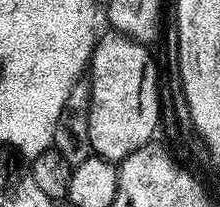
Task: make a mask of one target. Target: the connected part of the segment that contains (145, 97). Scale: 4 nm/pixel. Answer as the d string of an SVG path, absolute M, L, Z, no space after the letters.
M116 30L108 31L102 31L98 35L97 45L93 47L93 106L89 133L96 155L104 160L120 162L158 135L159 125L162 123L161 89L159 77L157 78L157 64L149 53L150 49L137 40L132 40L127 34Z

